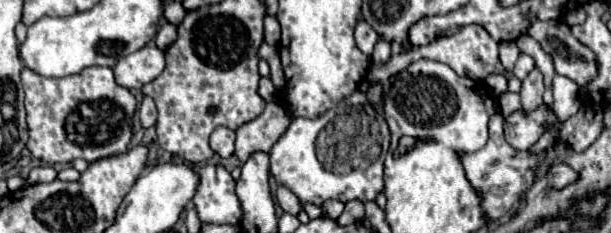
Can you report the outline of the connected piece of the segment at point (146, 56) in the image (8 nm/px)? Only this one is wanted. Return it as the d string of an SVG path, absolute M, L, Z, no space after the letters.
M148 44L138 52L122 58L114 66L114 78L116 78L116 84L128 90L134 90L134 88L138 90L150 80L154 80L154 76L160 76L162 68L164 68L164 52L158 50L154 44Z

